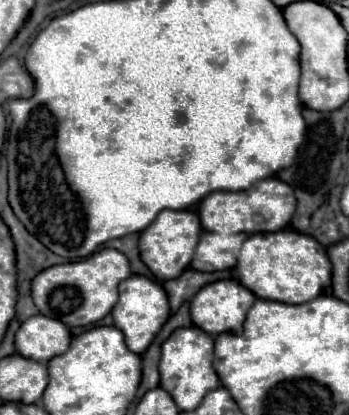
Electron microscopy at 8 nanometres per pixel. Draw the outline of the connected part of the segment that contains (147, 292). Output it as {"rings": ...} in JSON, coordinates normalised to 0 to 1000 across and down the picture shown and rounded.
{"rings":[[[378,660],[372,670],[350,675],[338,699],[344,699],[344,723],[321,742],[327,786],[338,786],[338,795],[350,795],[350,805],[361,810],[361,829],[372,834],[372,843],[407,853],[487,761],[481,713],[453,680],[436,680],[430,670],[401,660]]]}

